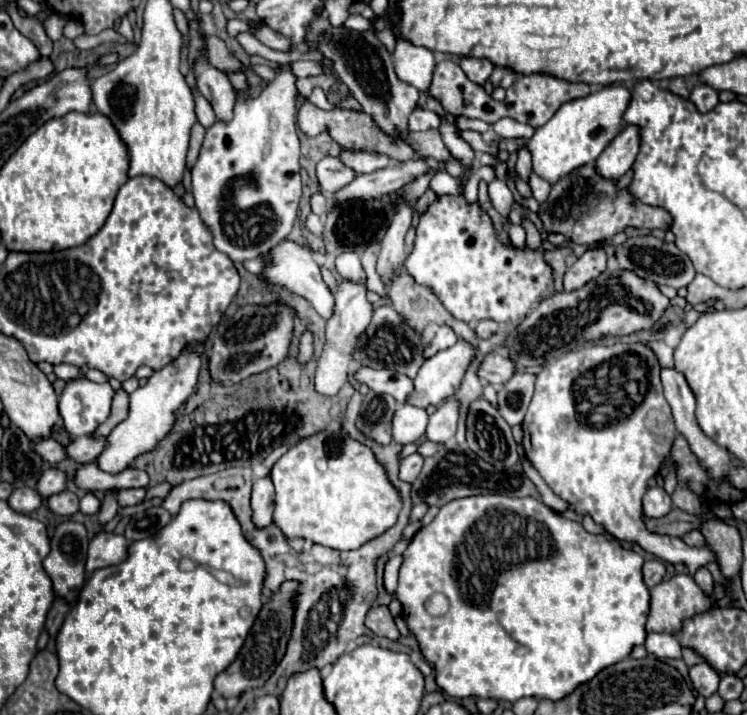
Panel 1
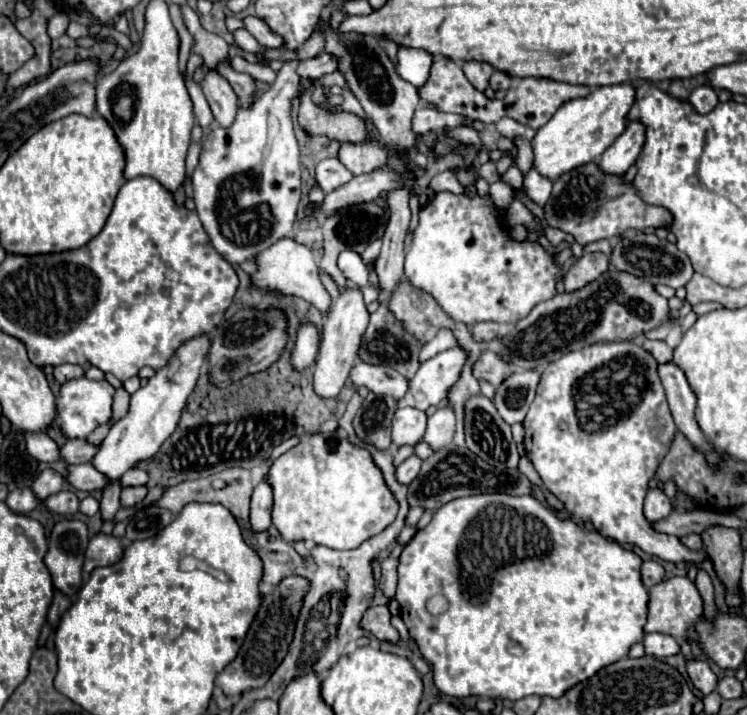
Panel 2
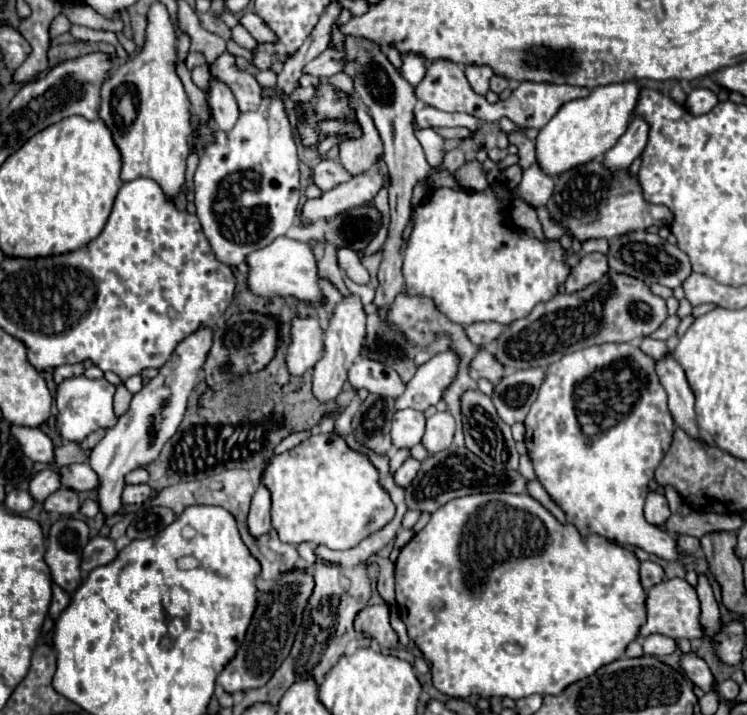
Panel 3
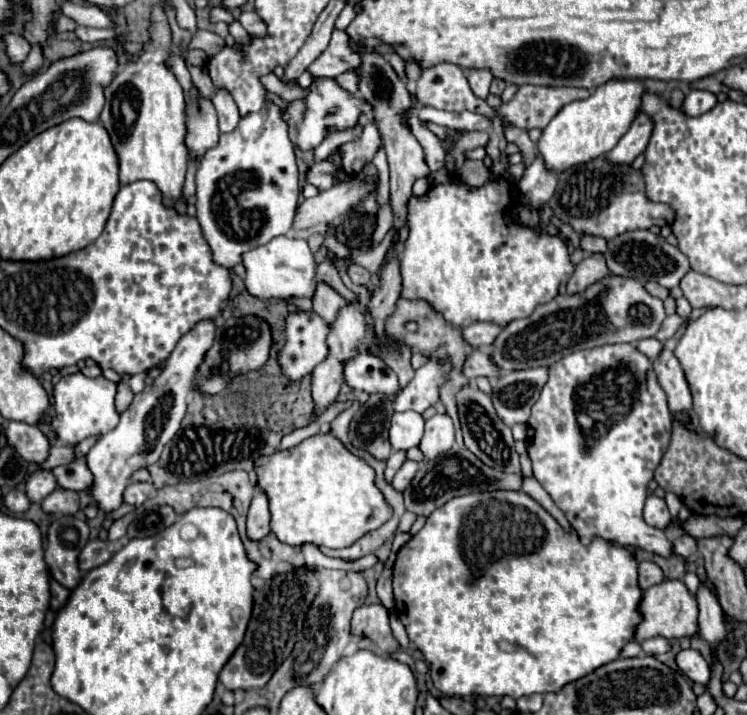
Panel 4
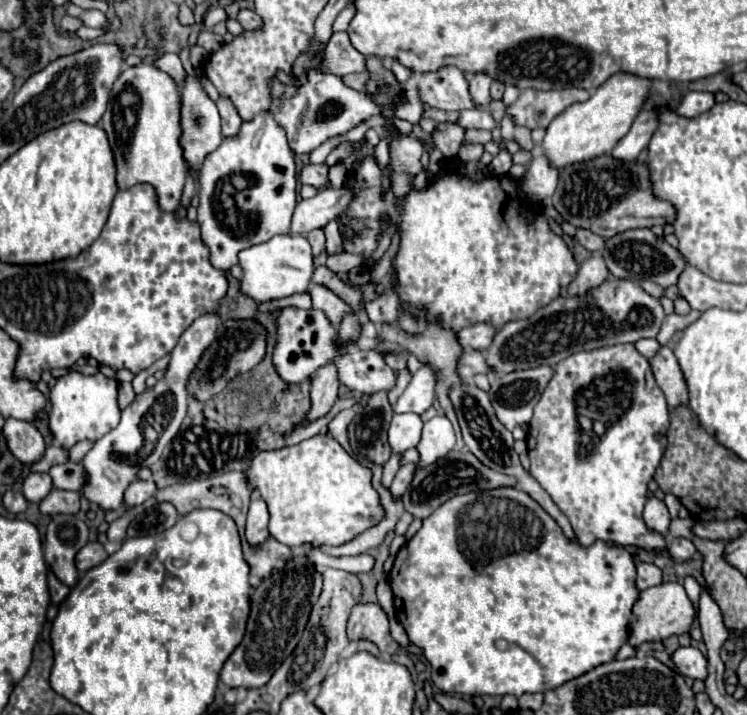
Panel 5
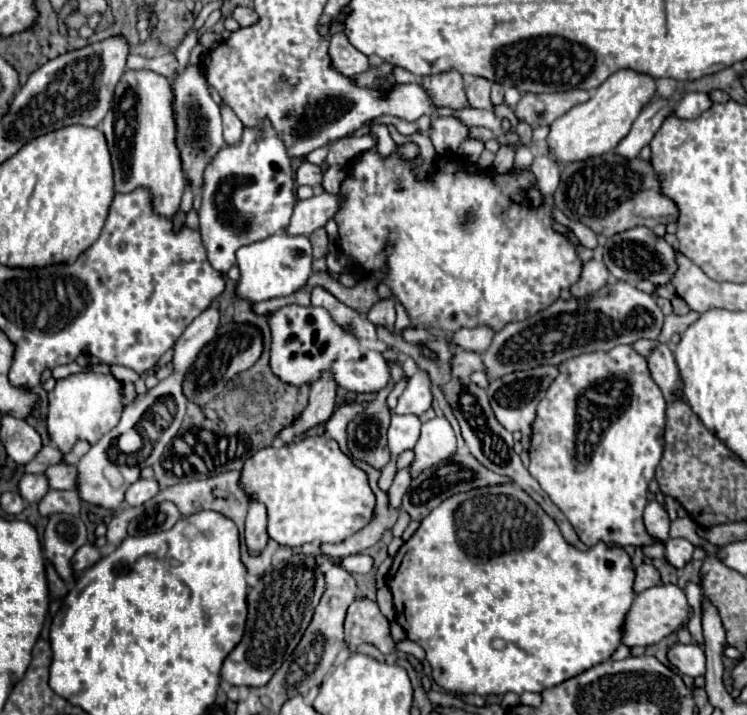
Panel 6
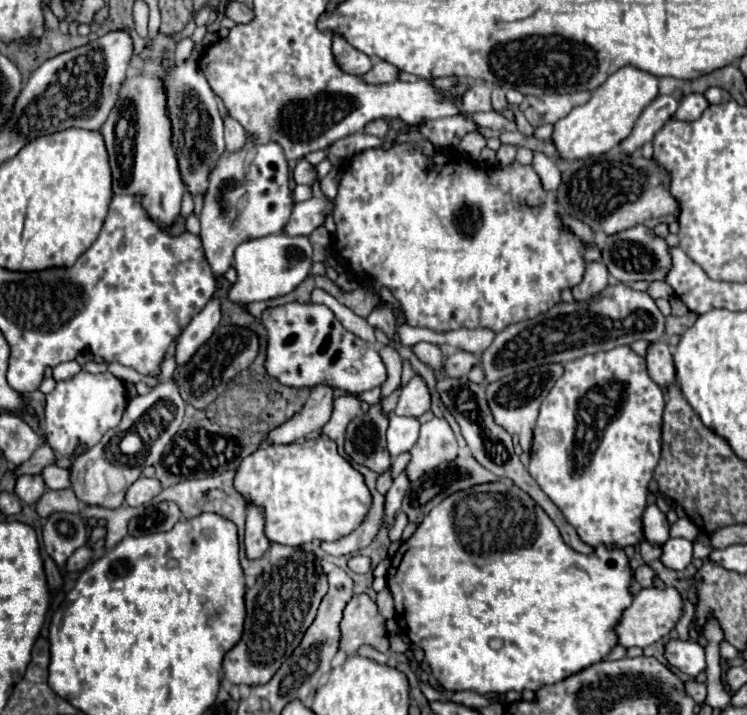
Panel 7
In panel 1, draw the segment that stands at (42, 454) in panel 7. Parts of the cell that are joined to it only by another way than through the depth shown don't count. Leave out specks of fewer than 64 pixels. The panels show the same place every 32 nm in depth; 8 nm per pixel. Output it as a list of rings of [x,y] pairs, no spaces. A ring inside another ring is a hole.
[[[92,435],[78,436],[66,450],[72,460],[79,463],[91,463],[104,450],[106,438],[93,438]]]

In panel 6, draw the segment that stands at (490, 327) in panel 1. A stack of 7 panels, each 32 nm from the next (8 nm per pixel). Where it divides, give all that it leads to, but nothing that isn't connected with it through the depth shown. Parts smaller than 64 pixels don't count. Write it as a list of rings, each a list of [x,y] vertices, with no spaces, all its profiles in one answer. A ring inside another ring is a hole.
[[[476,326],[476,328],[462,328],[452,334],[452,344],[464,348],[464,350],[474,350],[474,352],[484,352],[494,338],[494,330],[490,326]]]

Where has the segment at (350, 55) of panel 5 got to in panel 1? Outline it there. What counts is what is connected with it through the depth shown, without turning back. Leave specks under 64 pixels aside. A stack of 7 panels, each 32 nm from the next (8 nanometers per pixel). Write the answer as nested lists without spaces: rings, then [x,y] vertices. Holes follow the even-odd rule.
[[[290,62],[288,66],[290,66],[292,74],[296,74],[298,78],[316,76],[316,74],[320,74],[320,70],[322,70],[322,68],[320,68],[316,62]]]

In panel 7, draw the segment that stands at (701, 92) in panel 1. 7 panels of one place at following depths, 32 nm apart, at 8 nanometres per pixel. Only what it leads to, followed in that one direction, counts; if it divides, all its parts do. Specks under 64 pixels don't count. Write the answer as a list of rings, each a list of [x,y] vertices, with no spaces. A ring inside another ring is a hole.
[[[688,94],[688,96],[682,98],[682,102],[680,102],[674,118],[676,118],[676,120],[684,120],[684,122],[696,120],[696,118],[702,116],[702,112],[704,112],[708,106],[710,106],[710,104],[708,104],[708,100],[704,98],[704,94]]]

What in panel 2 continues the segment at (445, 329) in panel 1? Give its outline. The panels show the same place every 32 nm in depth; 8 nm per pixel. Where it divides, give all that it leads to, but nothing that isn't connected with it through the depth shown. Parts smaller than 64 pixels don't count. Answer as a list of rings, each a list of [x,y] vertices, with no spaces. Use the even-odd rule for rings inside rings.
[[[440,328],[440,330],[438,330],[438,334],[434,336],[434,340],[430,340],[428,344],[424,344],[424,346],[422,346],[420,362],[424,362],[424,360],[428,360],[428,358],[436,356],[436,354],[438,354],[438,352],[442,352],[442,350],[452,348],[454,344],[456,344],[454,334],[452,334],[448,328]]]

